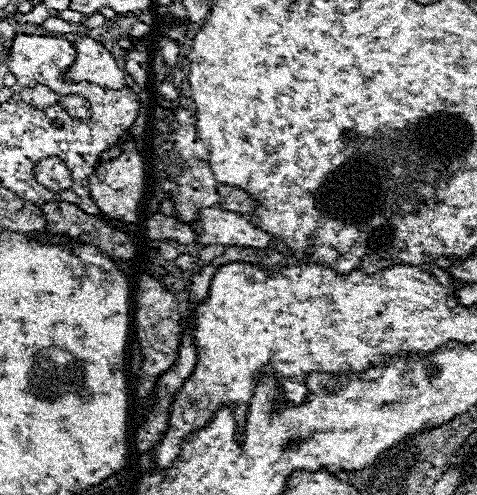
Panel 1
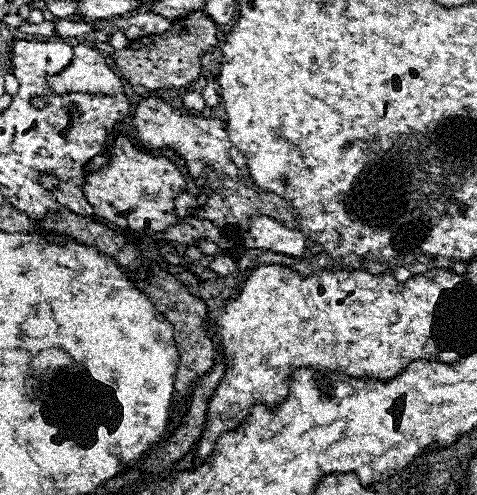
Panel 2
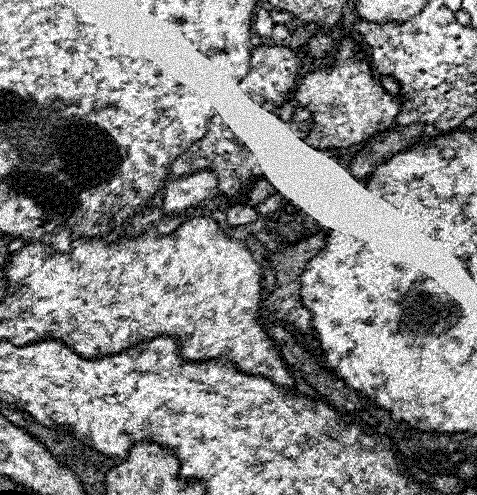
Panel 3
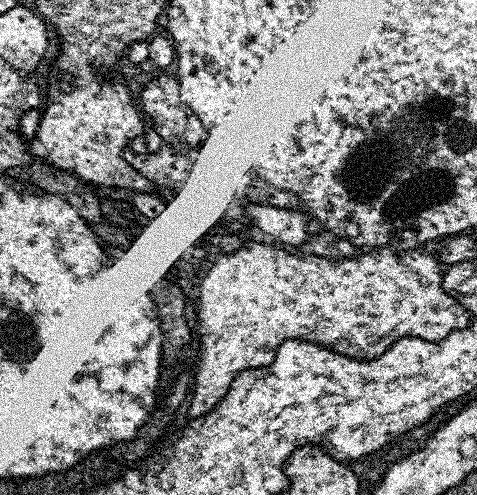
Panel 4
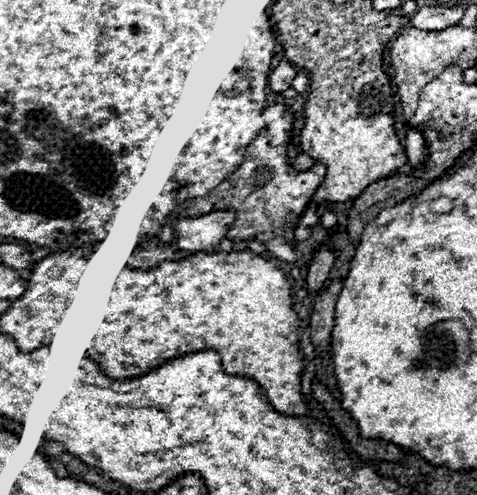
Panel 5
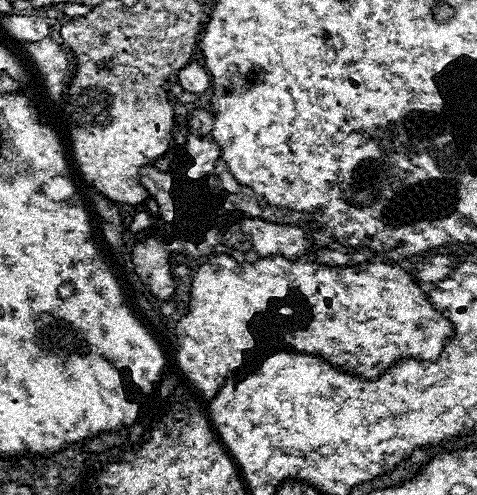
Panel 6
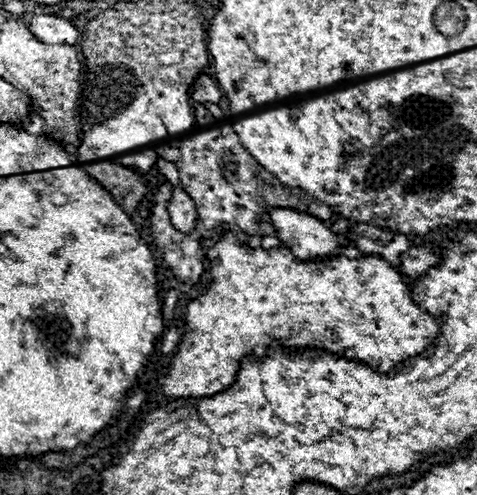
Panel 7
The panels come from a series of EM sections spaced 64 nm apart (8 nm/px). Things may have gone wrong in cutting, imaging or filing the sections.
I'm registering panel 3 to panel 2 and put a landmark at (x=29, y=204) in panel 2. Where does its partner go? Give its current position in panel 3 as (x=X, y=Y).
(x=452, y=112)

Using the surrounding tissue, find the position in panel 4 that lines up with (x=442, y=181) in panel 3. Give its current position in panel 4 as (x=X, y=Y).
(x=5, y=229)

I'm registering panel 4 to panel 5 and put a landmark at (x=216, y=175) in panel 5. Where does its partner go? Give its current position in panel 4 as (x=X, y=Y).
(x=266, y=173)

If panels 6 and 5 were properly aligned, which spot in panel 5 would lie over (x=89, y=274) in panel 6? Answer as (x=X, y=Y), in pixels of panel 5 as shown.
(x=411, y=289)

